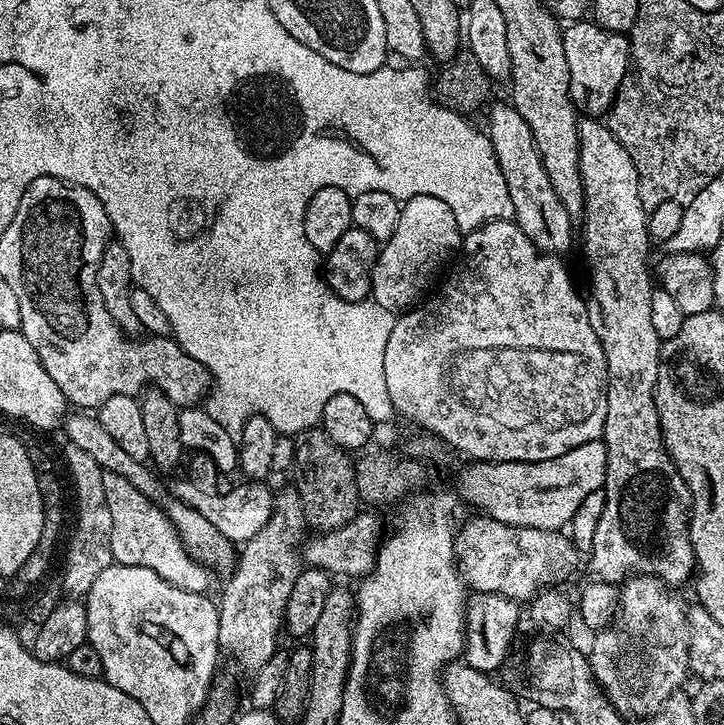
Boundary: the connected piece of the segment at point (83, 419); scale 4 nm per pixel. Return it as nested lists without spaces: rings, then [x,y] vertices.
[[[92,414],[76,415],[80,416],[69,415],[62,424],[62,432],[68,435],[66,437],[67,443],[78,446],[81,450],[86,450],[105,472],[119,474],[122,478],[126,478],[126,482],[130,482],[130,486],[134,486],[134,490],[138,490],[143,496],[154,501],[164,511],[166,518],[170,518],[182,546],[186,546],[192,560],[198,561],[213,573],[231,573],[232,569],[236,567],[237,545],[230,538],[226,538],[225,534],[217,530],[206,518],[198,514],[197,510],[173,496],[166,484],[164,486],[163,482],[159,480],[161,477],[145,461],[130,458],[130,454],[126,454],[126,450],[122,450],[122,446],[118,446],[118,442],[114,442],[114,437],[106,431],[106,426],[102,426],[99,418]]]

